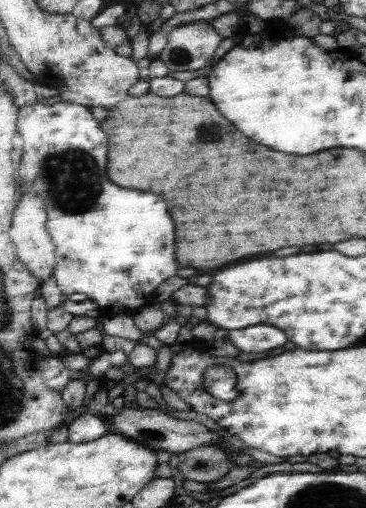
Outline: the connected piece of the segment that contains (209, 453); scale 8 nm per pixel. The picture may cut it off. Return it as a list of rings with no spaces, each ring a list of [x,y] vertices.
[[[201,446],[178,455],[180,472],[185,479],[212,483],[227,475],[235,465],[221,446]]]

